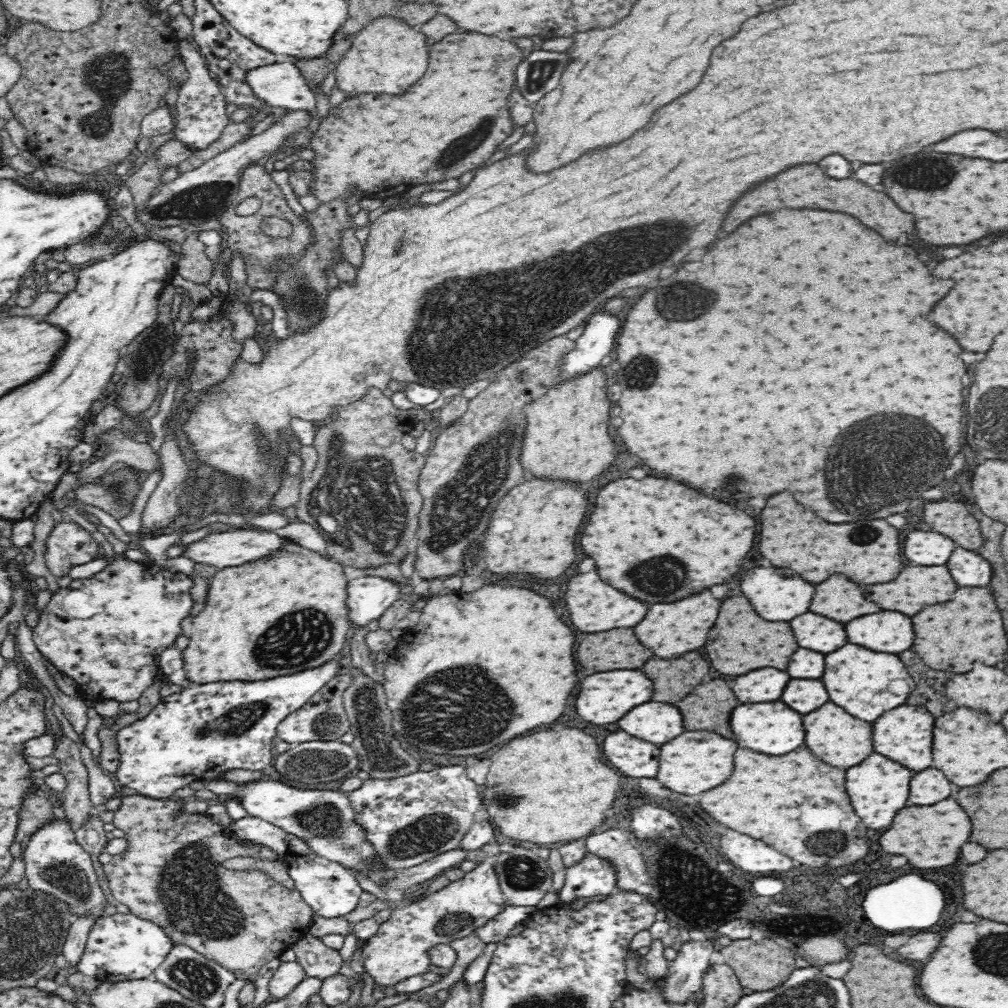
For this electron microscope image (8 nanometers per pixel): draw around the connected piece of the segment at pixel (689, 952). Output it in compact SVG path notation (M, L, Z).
M710 938L682 942L676 958L669 962L668 972L664 976L667 981L667 988L663 992L666 1000L686 1002L694 992L700 992L712 952L714 949Z

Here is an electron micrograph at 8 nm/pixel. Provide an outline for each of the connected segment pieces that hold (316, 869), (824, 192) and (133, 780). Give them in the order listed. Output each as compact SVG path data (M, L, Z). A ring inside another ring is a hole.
M251 815L233 821L227 828L238 838L263 844L279 854L282 862L288 866L290 877L296 883L295 888L299 891L302 899L306 901L306 904L312 907L314 915L322 916L322 918L343 917L358 906L363 889L359 886L354 872L336 862L330 862L330 859L314 855L310 851L308 843L296 837L296 835L292 835L282 830L282 828L266 822L266 820Z
M810 164L810 168L806 168L802 172L800 172L800 166L794 166L794 168L784 170L782 174L774 176L774 178L768 178L766 182L760 182L758 186L754 186L754 190L748 190L738 200L738 204L732 206L730 214L724 220L722 230L732 232L742 222L746 222L748 218L758 216L758 214L766 214L766 212L774 212L778 208L808 208L830 212L846 212L846 214L856 216L860 222L874 228L876 232L880 232L884 238L892 238L892 240L898 238L898 234L902 234L902 232L914 230L914 216L902 212L886 194L874 192L872 188L868 188L866 184L862 184L858 180L828 178L822 172L822 168L818 168L816 164Z
M341 655L324 662L320 668L304 670L290 676L270 680L232 680L193 683L161 701L139 721L118 730L119 766L112 777L122 787L136 790L138 794L157 799L170 799L174 791L188 787L190 782L221 779L227 770L261 771L272 762L272 739L277 736L278 725L292 712L302 708L327 682L342 669Z

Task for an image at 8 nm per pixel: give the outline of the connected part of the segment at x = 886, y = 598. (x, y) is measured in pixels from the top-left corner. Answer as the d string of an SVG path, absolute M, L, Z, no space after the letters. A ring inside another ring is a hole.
M906 566L896 580L886 582L886 584L862 586L862 590L866 598L870 598L872 602L878 602L884 610L898 610L908 616L914 616L924 606L948 602L950 598L954 598L956 582L952 580L950 570L946 566Z

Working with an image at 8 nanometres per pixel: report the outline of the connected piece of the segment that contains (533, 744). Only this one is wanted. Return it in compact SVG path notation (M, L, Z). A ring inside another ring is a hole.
M564 728L564 730L542 730L542 732L534 732L534 734L528 734L528 736L522 736L522 738L514 738L510 740L508 744L504 744L500 750L492 752L492 766L490 766L488 776L486 776L486 792L484 799L484 806L486 812L489 815L489 820L492 826L498 826L500 832L504 836L509 836L516 840L526 840L530 842L535 849L539 846L550 846L554 842L570 842L570 840L584 839L586 836L592 834L594 828L598 828L605 820L604 812L612 806L614 798L616 798L616 788L618 788L618 774L608 768L604 762L602 762L602 752L600 752L600 746L598 742L584 734L582 730L578 728Z

